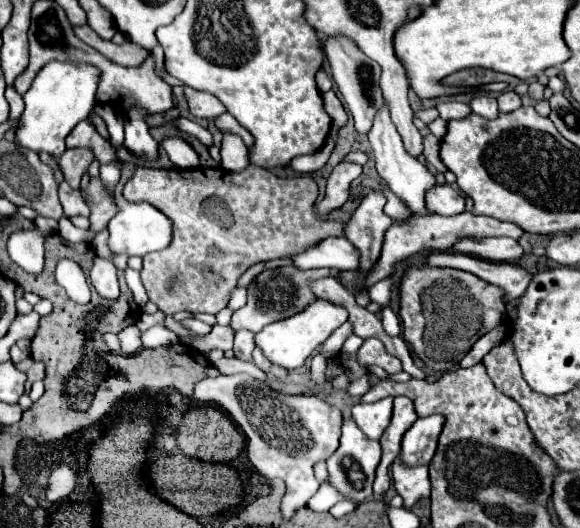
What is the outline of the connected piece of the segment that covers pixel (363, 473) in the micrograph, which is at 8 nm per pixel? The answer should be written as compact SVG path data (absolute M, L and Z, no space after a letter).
M344 419L342 421L342 437L340 437L340 447L332 453L332 457L326 461L328 471L330 471L330 485L336 487L340 493L356 499L356 501L366 501L372 497L372 481L374 481L374 471L380 463L382 447L380 441L368 439L354 419Z

